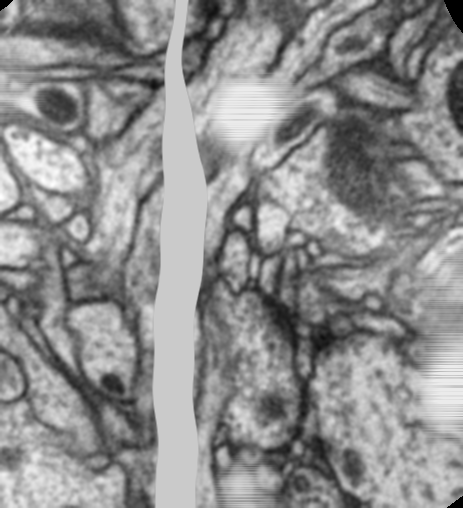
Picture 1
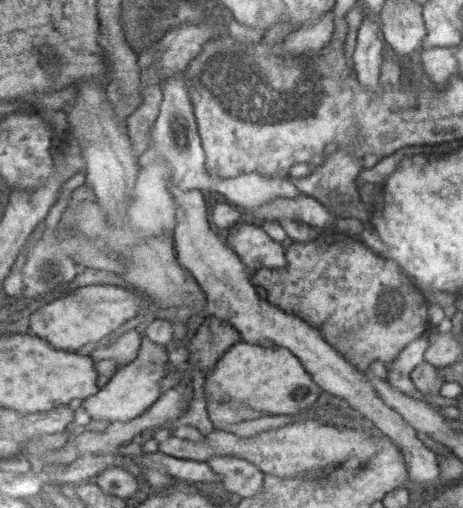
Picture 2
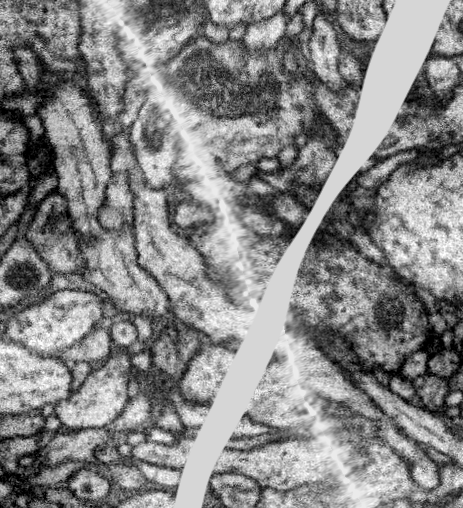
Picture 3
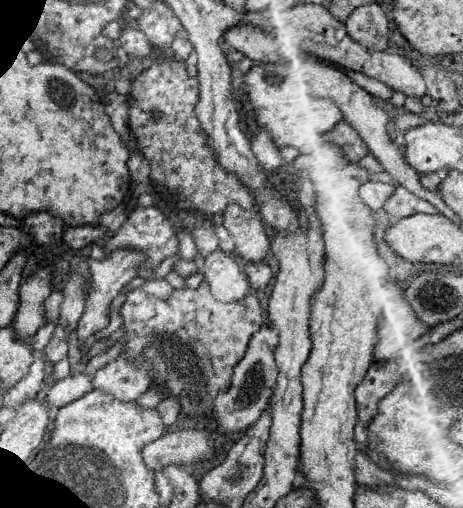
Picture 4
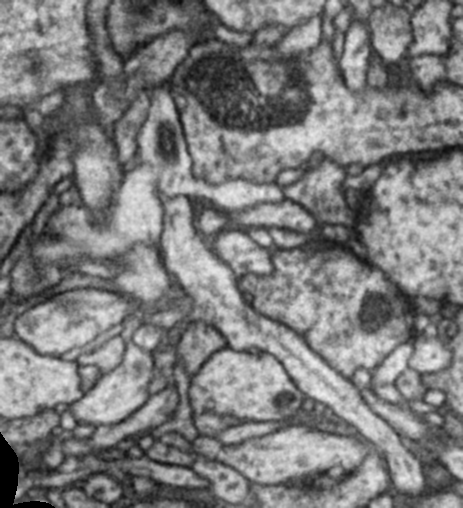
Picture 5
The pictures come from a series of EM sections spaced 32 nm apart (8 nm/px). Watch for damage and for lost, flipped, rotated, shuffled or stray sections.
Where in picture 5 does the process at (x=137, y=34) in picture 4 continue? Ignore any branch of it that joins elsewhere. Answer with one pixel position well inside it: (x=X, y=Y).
(x=431, y=355)

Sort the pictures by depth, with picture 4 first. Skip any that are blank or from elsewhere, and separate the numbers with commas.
4, 1, 3, 2, 5

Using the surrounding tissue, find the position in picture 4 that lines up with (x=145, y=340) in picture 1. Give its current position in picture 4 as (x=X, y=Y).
(x=263, y=132)

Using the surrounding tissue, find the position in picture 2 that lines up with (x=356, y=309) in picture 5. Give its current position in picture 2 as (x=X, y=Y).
(x=370, y=302)

